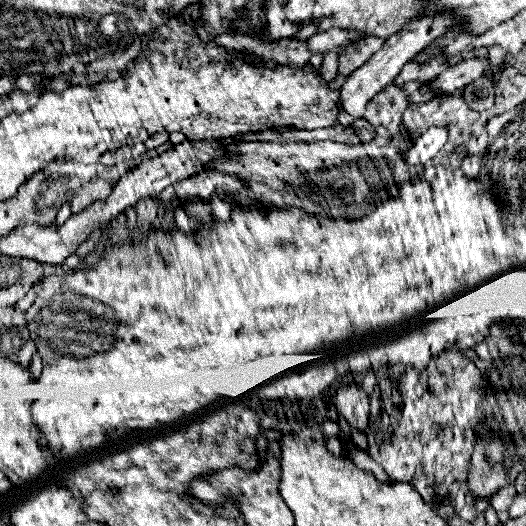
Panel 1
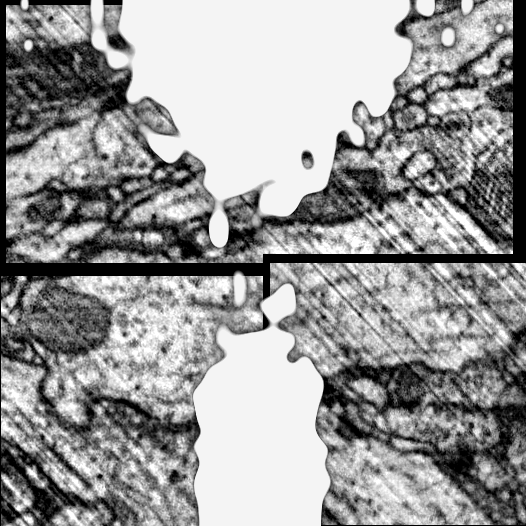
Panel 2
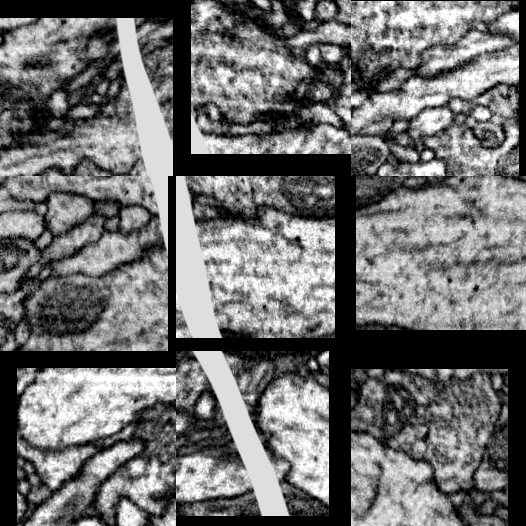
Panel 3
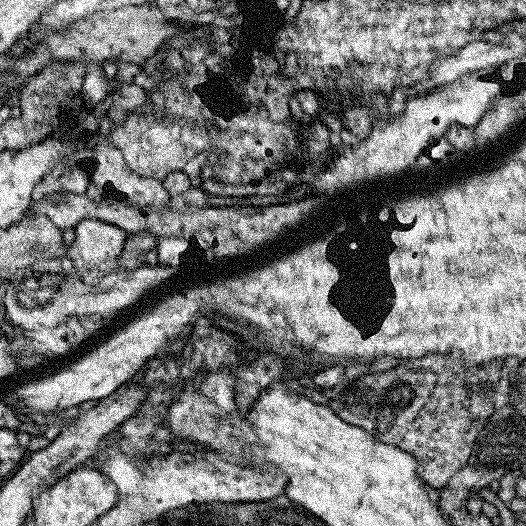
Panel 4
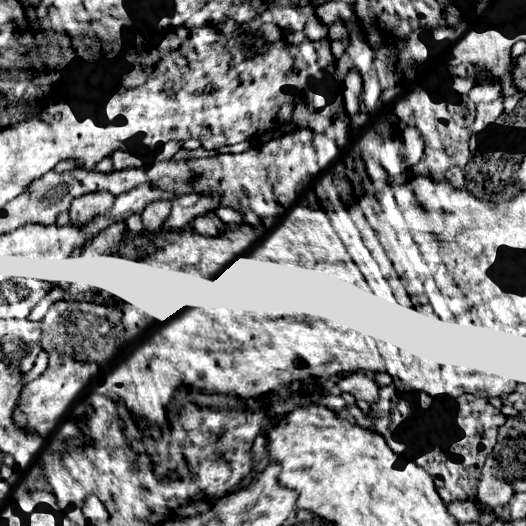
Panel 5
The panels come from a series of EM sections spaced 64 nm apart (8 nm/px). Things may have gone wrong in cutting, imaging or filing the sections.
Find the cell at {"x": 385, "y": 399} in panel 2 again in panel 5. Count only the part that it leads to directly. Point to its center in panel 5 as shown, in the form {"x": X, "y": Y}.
{"x": 361, "y": 387}

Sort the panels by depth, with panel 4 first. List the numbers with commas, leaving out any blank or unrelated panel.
4, 3, 5, 1, 2

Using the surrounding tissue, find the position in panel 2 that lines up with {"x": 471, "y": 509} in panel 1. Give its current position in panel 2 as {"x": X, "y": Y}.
{"x": 496, "y": 486}

